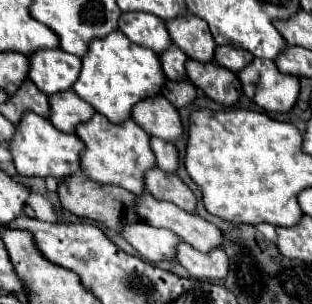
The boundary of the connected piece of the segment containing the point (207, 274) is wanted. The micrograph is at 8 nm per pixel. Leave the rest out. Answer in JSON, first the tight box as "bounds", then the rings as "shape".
{"bounds":[177,244,229,280],"shape":[[[179,244],[177,262],[197,280],[223,280],[229,274],[229,258],[223,248],[205,254],[189,244]]]}

